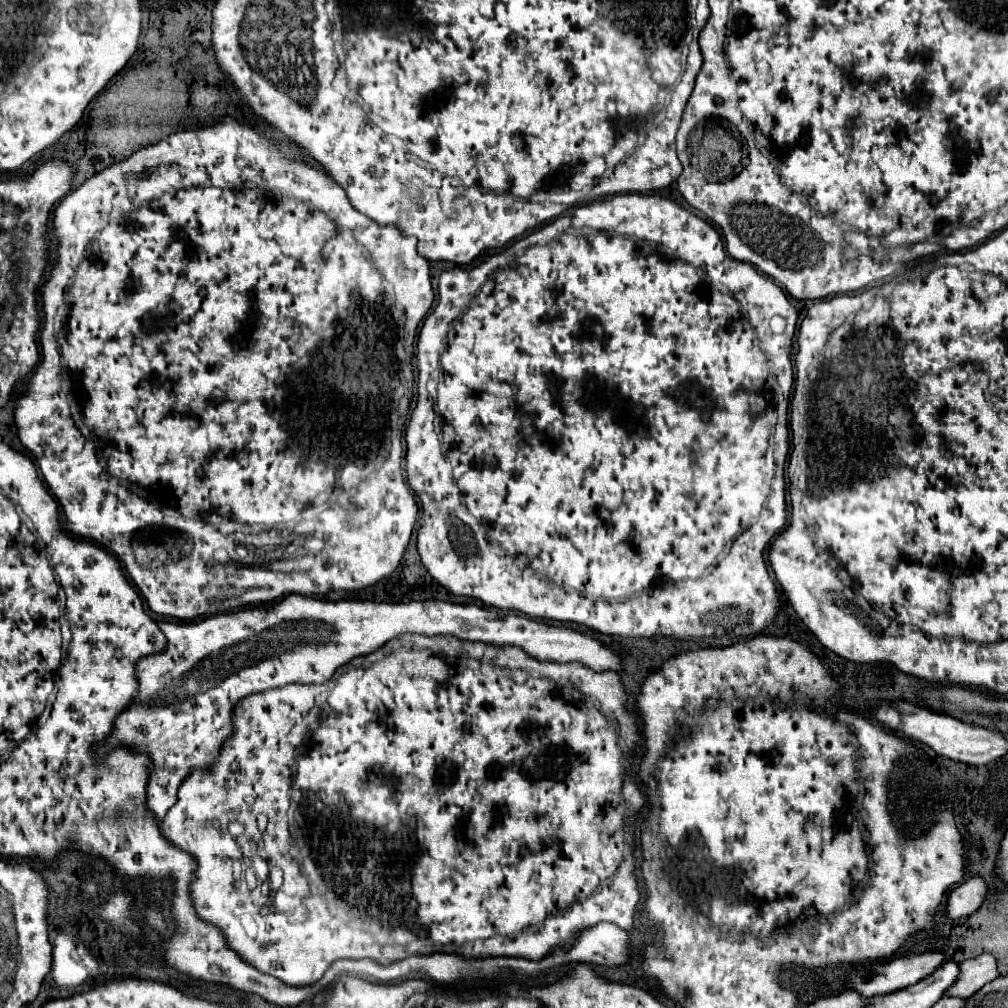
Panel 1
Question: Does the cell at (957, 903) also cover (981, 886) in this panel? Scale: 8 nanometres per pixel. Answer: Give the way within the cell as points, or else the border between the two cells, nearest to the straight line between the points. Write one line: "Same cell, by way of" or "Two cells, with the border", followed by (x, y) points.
Same cell, by way of (958, 903)

